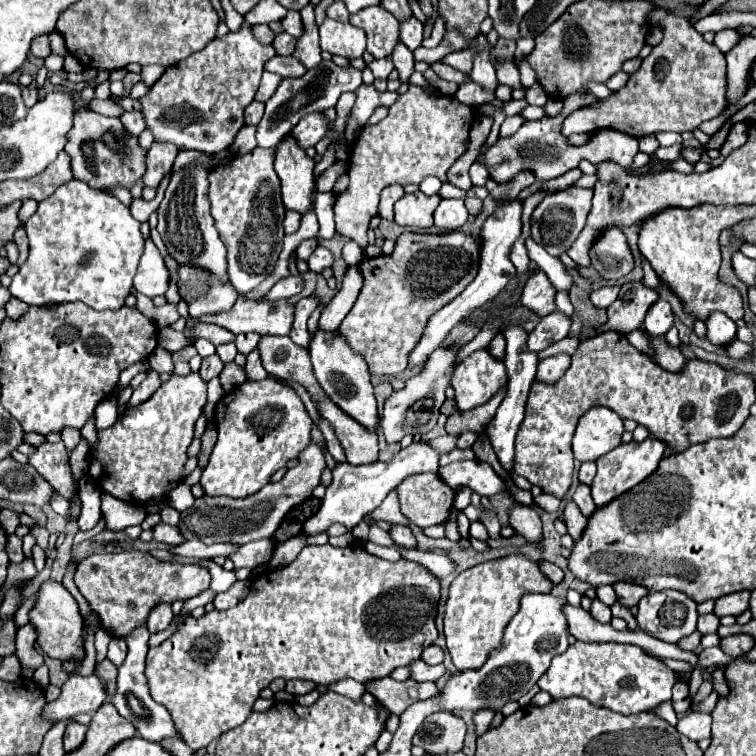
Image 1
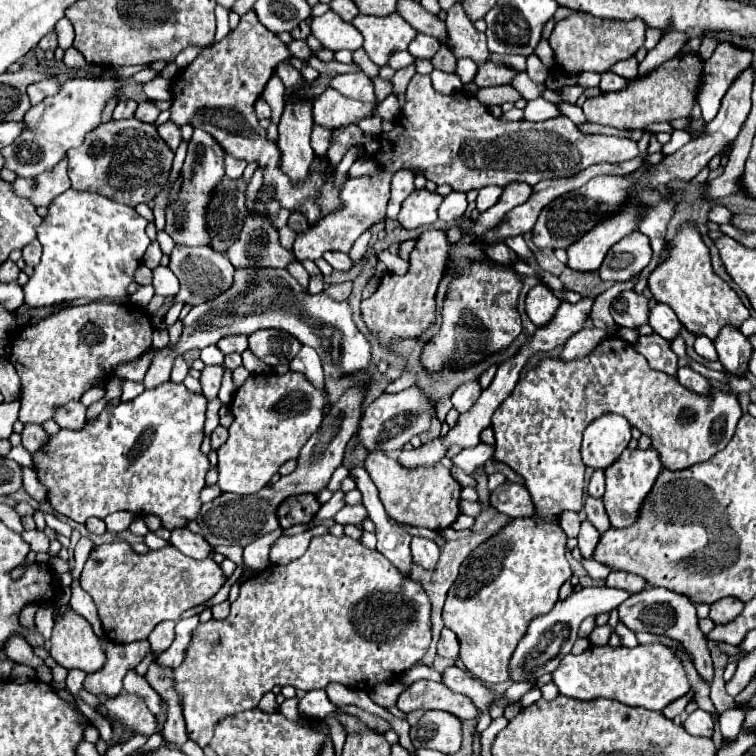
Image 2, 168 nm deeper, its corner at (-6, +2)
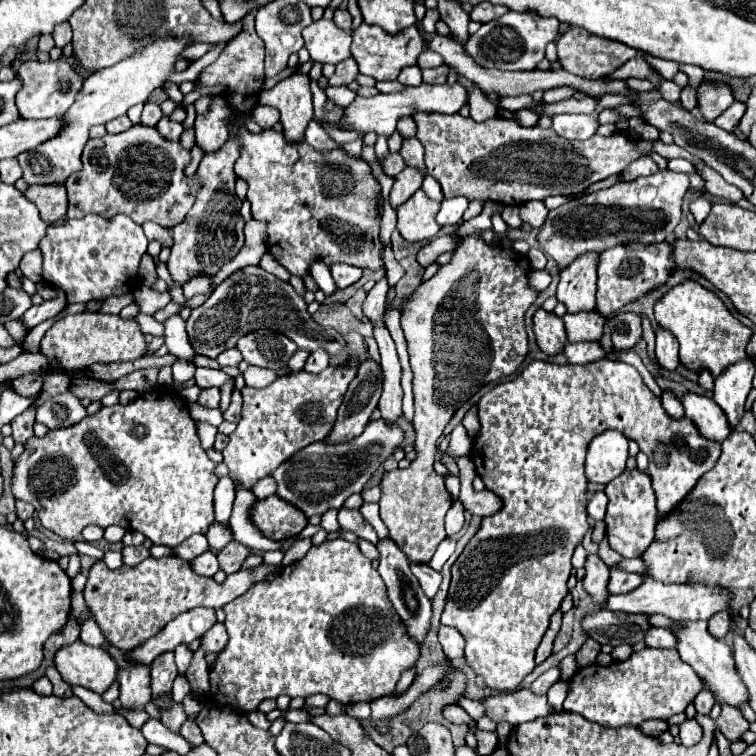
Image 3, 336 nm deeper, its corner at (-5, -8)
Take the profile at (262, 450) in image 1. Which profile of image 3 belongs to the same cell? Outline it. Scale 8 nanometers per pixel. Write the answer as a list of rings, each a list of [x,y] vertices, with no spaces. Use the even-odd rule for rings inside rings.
[[[351,362],[347,368],[329,366],[319,374],[309,374],[301,370],[297,374],[279,376],[273,384],[265,388],[245,386],[241,390],[241,420],[223,450],[223,462],[229,468],[229,478],[233,480],[233,484],[245,490],[253,490],[253,486],[261,478],[271,476],[273,468],[289,460],[289,456],[317,440],[325,440],[337,416],[337,408],[341,406],[347,386],[355,378],[355,374],[357,364]]]

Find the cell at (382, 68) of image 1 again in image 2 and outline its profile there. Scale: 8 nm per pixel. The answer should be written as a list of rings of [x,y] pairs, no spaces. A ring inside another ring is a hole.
[[[396,52],[392,58],[390,58],[390,68],[394,68],[394,70],[400,70],[400,68],[406,68],[406,66],[410,66],[410,64],[414,64],[414,58],[412,58],[412,54],[410,52]]]

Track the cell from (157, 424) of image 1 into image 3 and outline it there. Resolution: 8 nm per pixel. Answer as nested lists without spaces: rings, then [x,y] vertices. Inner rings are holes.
[[[157,388],[141,394],[127,406],[105,406],[97,414],[85,416],[75,426],[49,430],[43,438],[33,436],[15,464],[13,494],[17,500],[33,504],[41,524],[67,540],[81,536],[83,528],[89,524],[99,528],[117,524],[127,530],[143,532],[153,544],[175,548],[191,534],[205,534],[207,526],[215,520],[215,466],[217,464],[213,464],[201,448],[197,424],[189,416],[181,394],[173,388]]]

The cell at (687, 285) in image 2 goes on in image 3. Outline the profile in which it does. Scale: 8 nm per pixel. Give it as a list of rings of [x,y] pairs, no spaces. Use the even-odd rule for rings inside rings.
[[[691,278],[673,286],[655,302],[655,320],[667,328],[679,340],[679,358],[691,370],[707,368],[713,376],[721,374],[729,364],[745,358],[745,346],[751,338],[751,330],[729,312],[723,300]]]

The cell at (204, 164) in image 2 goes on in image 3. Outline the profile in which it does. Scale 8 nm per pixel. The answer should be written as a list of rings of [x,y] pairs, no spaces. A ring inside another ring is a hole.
[[[215,98],[209,112],[197,116],[195,120],[195,144],[203,150],[203,154],[209,152],[217,152],[217,148],[221,148],[221,144],[225,144],[225,140],[229,138],[227,132],[227,120],[229,112],[225,108],[225,102],[221,98]]]

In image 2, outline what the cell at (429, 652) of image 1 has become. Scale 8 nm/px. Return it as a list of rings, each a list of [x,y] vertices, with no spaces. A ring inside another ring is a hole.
[[[442,628],[440,642],[438,642],[438,656],[456,658],[458,656],[458,650],[460,650],[460,644],[458,644],[456,634],[450,628]]]

